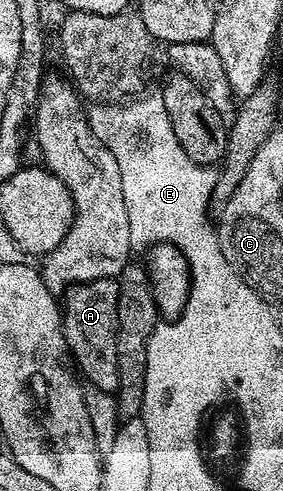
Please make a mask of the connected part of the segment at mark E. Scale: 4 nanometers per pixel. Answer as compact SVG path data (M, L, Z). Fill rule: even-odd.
M151 91L128 100L127 113L122 113L119 107L112 107L107 103L95 103L90 106L91 109L86 110L86 116L96 139L113 153L120 168L132 246L150 247L166 243L175 245L186 255L189 251L189 239L196 232L194 221L199 205L195 200L198 199L199 192L203 192L203 195L210 194L215 185L216 170L210 165L199 165L185 153L170 126L165 105L162 101L155 101L158 94Z

